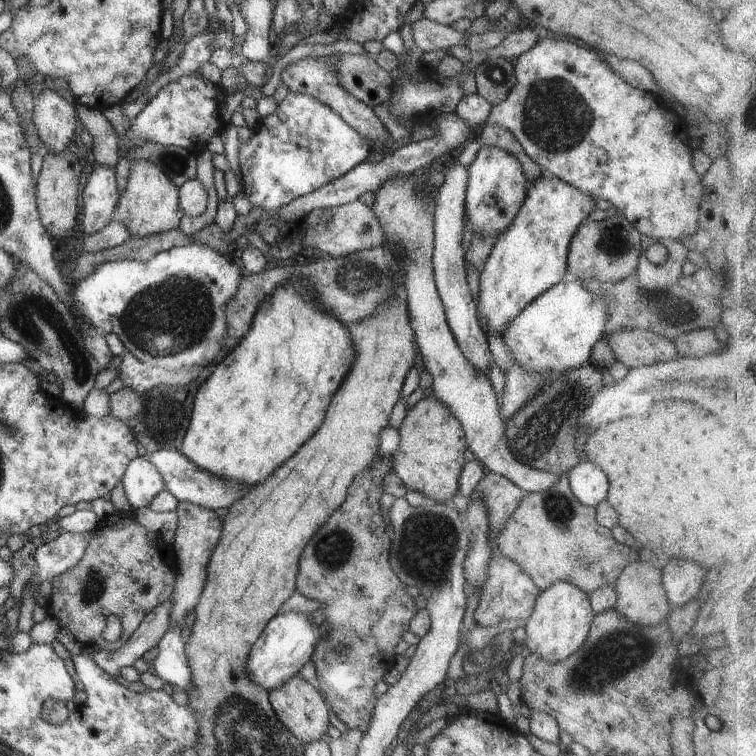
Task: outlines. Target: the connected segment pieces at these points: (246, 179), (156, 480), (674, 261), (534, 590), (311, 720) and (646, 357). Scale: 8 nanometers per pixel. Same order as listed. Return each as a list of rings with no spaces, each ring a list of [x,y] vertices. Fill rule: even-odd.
[[[296,92],[288,93],[282,102],[276,107],[276,110],[270,114],[270,116],[266,116],[266,118],[261,119],[261,124],[257,129],[255,129],[255,133],[252,135],[252,138],[246,142],[246,144],[239,144],[239,166],[240,166],[240,178],[242,183],[242,190],[248,197],[250,204],[253,207],[262,208],[262,210],[272,210],[277,211],[282,208],[285,204],[292,202],[295,198],[304,196],[305,194],[314,192],[318,190],[321,186],[332,182],[332,180],[336,180],[336,178],[340,178],[342,174],[346,174],[351,168],[354,168],[357,164],[360,164],[366,161],[368,155],[371,151],[375,149],[372,148],[372,144],[366,140],[366,138],[362,138],[354,128],[352,128],[341,116],[334,110],[330,108],[328,104],[324,102],[320,102],[318,98],[312,98],[310,94],[296,94]]]
[[[142,452],[128,463],[121,480],[126,498],[136,510],[146,508],[152,498],[165,488],[162,474],[152,462],[142,457]]]
[[[643,236],[640,250],[642,254],[636,270],[635,278],[638,280],[638,286],[644,288],[648,293],[660,290],[668,290],[672,284],[678,282],[682,275],[682,265],[686,260],[688,248],[680,240],[656,240],[650,236]],[[656,242],[664,244],[668,251],[668,258],[662,264],[654,264],[644,255],[646,250]]]
[[[496,553],[488,562],[488,580],[482,584],[481,599],[474,612],[478,626],[496,626],[502,620],[527,620],[532,616],[540,590],[529,574],[511,558]]]
[[[294,674],[284,686],[269,691],[269,699],[276,716],[280,722],[288,728],[298,740],[304,745],[314,740],[320,740],[328,732],[330,723],[330,707],[319,692],[318,687],[310,684],[308,680],[302,680],[300,674]]]
[[[620,328],[620,330],[614,330],[610,336],[604,339],[612,348],[616,360],[625,364],[628,369],[680,358],[680,352],[678,352],[672,340],[646,329]]]

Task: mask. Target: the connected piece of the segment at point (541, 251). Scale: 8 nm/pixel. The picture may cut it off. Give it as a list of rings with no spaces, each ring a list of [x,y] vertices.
[[[545,173],[529,184],[522,206],[512,224],[495,238],[480,273],[477,316],[486,335],[504,333],[528,304],[564,278],[570,241],[580,224],[596,209],[590,194],[584,194],[560,178]]]

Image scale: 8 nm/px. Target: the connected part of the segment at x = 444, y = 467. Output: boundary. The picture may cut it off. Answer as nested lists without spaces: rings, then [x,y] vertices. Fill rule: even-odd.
[[[423,396],[407,411],[399,428],[399,438],[399,447],[390,458],[404,486],[436,502],[451,502],[452,496],[458,493],[458,478],[466,466],[464,452],[467,448],[462,424],[452,410],[434,396]]]

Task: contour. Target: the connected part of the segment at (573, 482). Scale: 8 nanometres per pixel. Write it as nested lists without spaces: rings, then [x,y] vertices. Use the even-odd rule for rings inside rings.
[[[581,460],[567,473],[572,492],[581,504],[595,507],[607,498],[608,477],[593,461]]]

